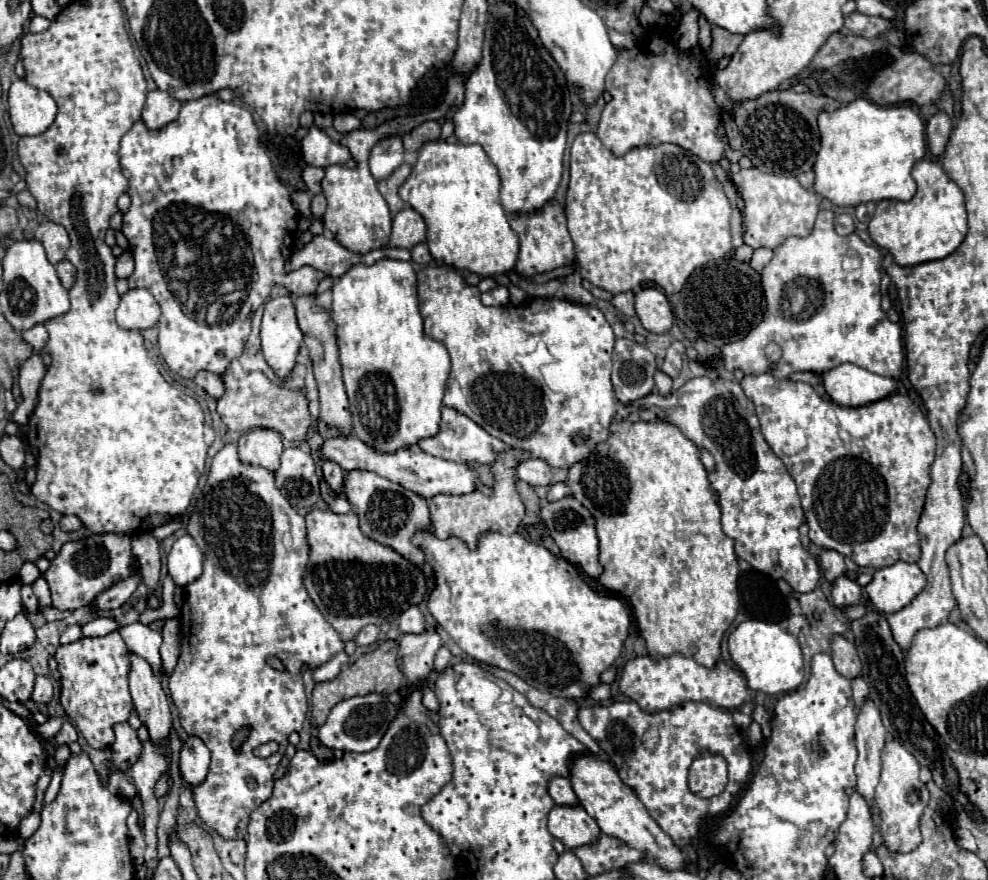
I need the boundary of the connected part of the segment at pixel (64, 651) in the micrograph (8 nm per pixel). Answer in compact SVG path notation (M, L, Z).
M120 632L102 638L80 638L72 644L58 646L58 670L62 676L62 708L68 720L78 728L92 748L110 748L114 740L114 724L126 722L134 710L128 690L128 646Z

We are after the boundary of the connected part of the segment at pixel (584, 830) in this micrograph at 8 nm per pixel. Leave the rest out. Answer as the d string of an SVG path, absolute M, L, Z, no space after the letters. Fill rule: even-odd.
M582 806L552 808L550 818L548 818L548 830L568 850L594 844L602 834L596 820L592 820Z

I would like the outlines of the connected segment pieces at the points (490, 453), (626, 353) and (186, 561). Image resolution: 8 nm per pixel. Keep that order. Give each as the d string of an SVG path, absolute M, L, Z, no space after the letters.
M444 406L442 408L442 422L440 432L434 438L426 438L424 442L418 442L420 448L432 456L446 458L452 462L478 462L478 464L492 464L500 452L508 452L510 446L506 446L502 440L490 436L484 428L480 428L474 420L470 420L466 414Z
M618 338L614 344L612 384L622 404L636 402L654 390L656 356L636 340Z
M190 534L180 536L168 554L168 574L176 586L188 586L202 574L202 552Z

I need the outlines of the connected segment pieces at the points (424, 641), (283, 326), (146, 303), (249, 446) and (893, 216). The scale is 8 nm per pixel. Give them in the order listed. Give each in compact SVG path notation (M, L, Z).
M428 626L422 634L402 634L398 650L398 666L410 686L422 684L428 678L440 644L442 642L434 626Z
M278 296L266 302L260 338L268 366L274 370L276 378L284 382L292 376L304 340L290 296Z
M140 288L140 290L128 290L120 306L116 308L116 322L126 330L146 330L156 326L160 318L160 306L156 304L154 296Z
M254 428L240 436L238 456L242 464L262 466L270 472L276 472L280 466L280 452L284 450L282 438L278 432L268 428Z
M928 158L920 160L912 168L912 178L918 186L910 202L882 200L876 204L876 212L868 224L870 238L884 250L888 250L900 266L916 266L930 260L940 260L952 254L966 236L966 208L964 194L958 184L942 172L942 164Z

